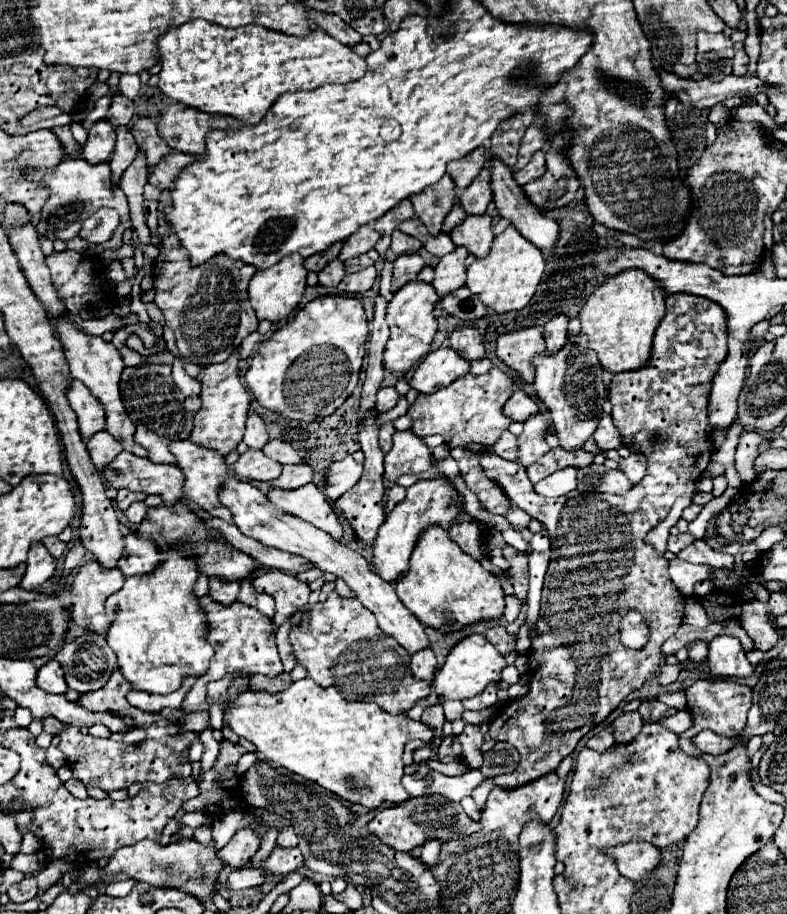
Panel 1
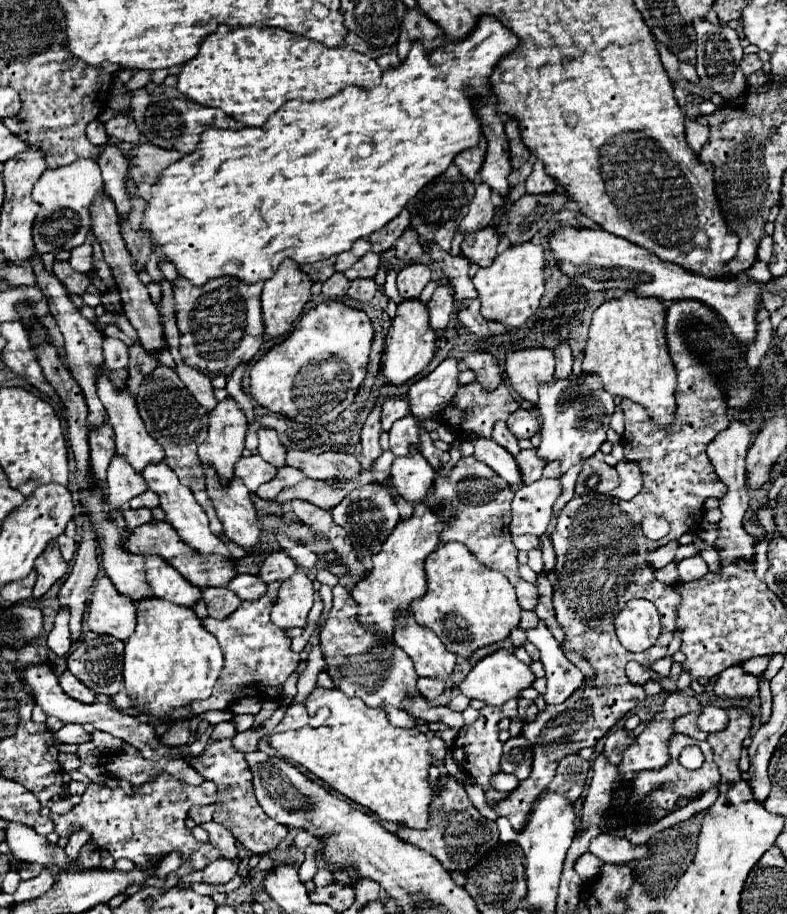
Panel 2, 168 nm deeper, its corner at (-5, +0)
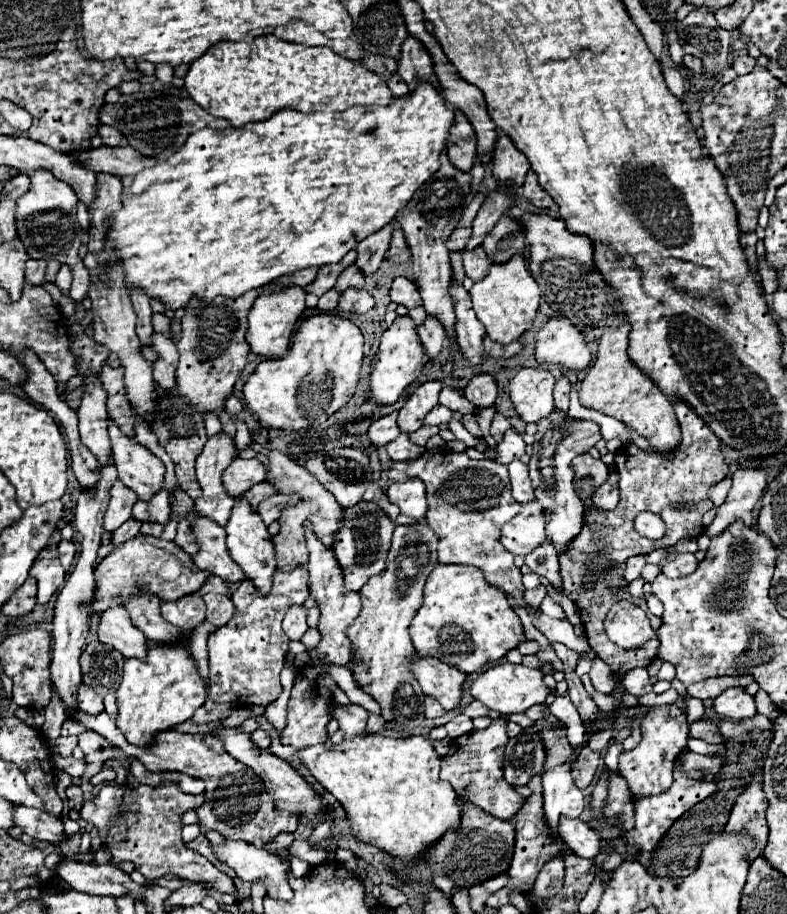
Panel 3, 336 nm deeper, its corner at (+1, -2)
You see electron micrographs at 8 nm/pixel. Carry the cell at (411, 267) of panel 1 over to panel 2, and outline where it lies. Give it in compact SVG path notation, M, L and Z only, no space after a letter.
M413 263L407 265L399 271L397 275L397 287L399 287L399 295L403 299L413 299L419 297L423 287L431 281L431 271L427 265L423 263Z

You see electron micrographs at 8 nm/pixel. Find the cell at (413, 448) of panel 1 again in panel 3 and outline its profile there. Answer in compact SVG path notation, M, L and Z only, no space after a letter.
M411 479L405 483L391 483L387 489L387 497L407 517L423 519L427 513L427 493L421 479Z

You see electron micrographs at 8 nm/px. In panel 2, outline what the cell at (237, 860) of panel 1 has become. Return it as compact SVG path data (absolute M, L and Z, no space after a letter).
M219 857L213 863L209 863L203 871L203 881L205 883L227 883L237 875L237 867L239 867L239 857L235 859L225 859Z

